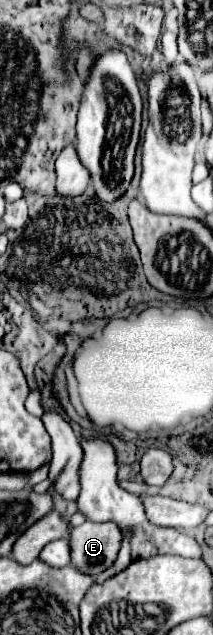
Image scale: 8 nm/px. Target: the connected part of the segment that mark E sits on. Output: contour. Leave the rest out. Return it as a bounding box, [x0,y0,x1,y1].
[70,521,122,575]

